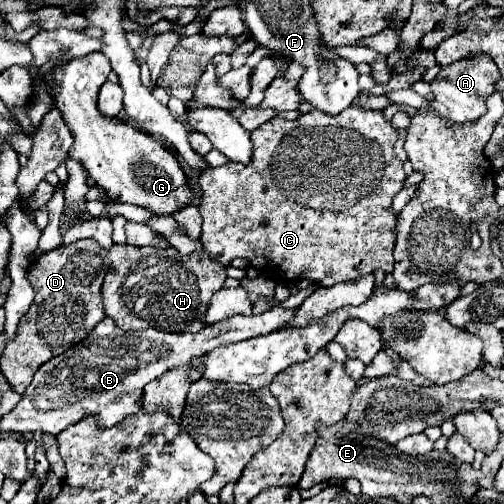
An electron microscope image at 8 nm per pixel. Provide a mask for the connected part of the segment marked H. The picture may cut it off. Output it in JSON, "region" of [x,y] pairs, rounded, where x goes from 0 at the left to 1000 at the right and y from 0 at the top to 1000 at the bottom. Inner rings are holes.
{"region":[[[224,486],[212,502],[220,530],[212,534],[204,562],[204,605],[208,625],[220,629],[244,657],[272,653],[323,653],[323,657],[395,657],[403,653],[403,629],[411,621],[411,605],[427,577],[442,569],[450,554],[446,530],[419,518],[411,498],[359,506],[351,494],[312,494],[312,490],[264,490],[264,486]]]}

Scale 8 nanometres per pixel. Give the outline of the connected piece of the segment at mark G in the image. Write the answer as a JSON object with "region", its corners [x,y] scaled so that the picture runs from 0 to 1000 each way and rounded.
{"region":[[[177,105],[173,113],[141,117],[125,137],[113,133],[89,153],[109,192],[109,212],[125,220],[129,244],[149,276],[137,308],[165,323],[177,351],[212,379],[216,395],[280,407],[312,427],[335,427],[367,411],[383,395],[383,383],[351,315],[308,272],[196,224],[192,185],[212,161],[216,141],[220,129],[204,105]]]}

